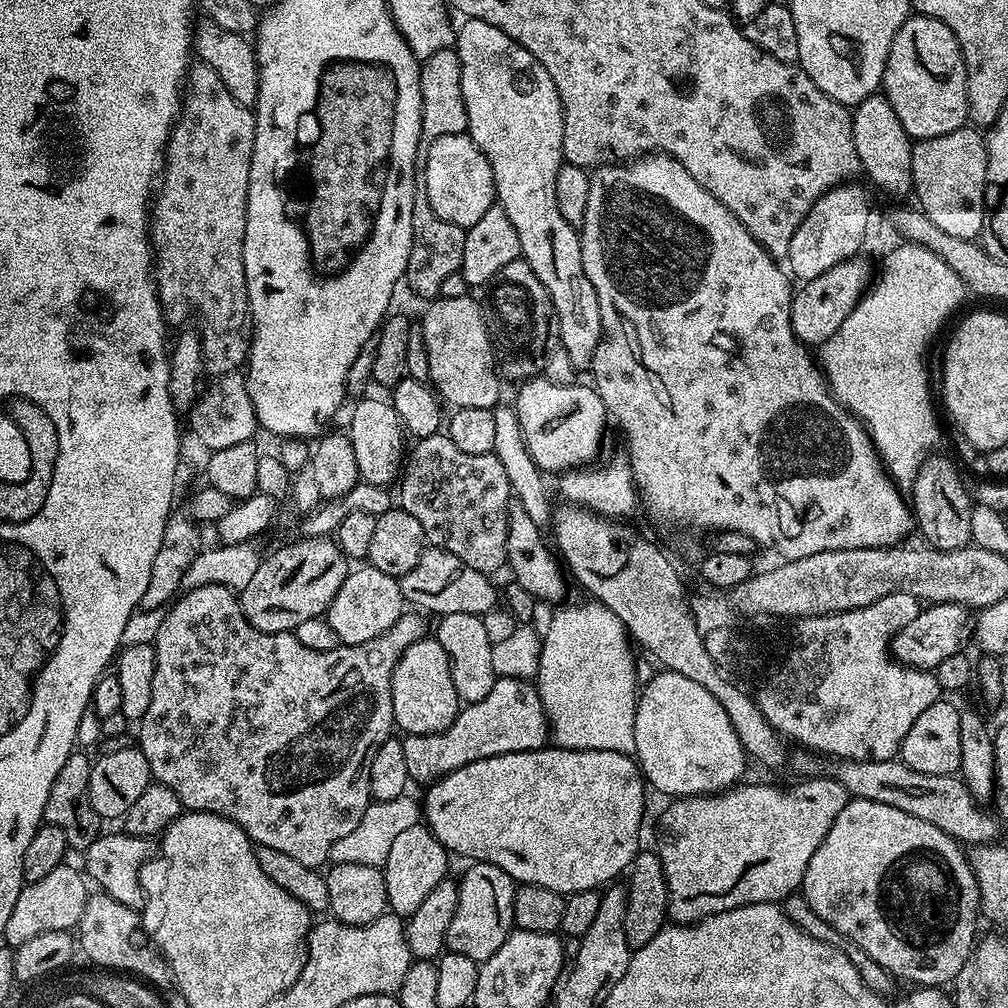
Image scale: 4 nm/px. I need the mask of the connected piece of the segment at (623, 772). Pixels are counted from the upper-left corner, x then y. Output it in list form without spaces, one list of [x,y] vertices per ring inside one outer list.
[[[545,746],[545,747],[542,747],[542,748],[537,748],[537,749],[536,749],[536,751],[535,751],[535,752],[515,752],[515,753],[514,753],[514,754],[498,754],[498,755],[497,755],[497,756],[495,756],[495,757],[494,757],[494,758],[482,758],[482,759],[481,759],[481,760],[479,760],[479,761],[478,761],[478,762],[470,762],[470,766],[462,766],[462,770],[454,770],[454,771],[453,771],[453,772],[451,772],[451,773],[450,773],[450,774],[446,774],[446,775],[445,775],[445,776],[443,776],[443,778],[441,778],[441,780],[436,780],[436,781],[435,781],[435,782],[434,782],[434,783],[432,783],[432,784],[429,784],[429,785],[427,785],[427,788],[426,788],[426,791],[425,791],[425,792],[428,792],[428,793],[426,793],[426,794],[425,794],[425,796],[422,796],[422,816],[423,816],[423,819],[424,819],[424,820],[425,820],[425,821],[426,821],[426,826],[427,826],[427,827],[428,827],[428,828],[429,828],[429,829],[430,829],[430,831],[431,831],[431,832],[432,832],[432,833],[433,833],[433,834],[434,834],[434,838],[438,838],[438,842],[442,842],[442,846],[443,846],[443,847],[444,847],[444,849],[446,849],[446,850],[447,850],[447,851],[448,851],[448,852],[449,852],[449,853],[450,853],[450,854],[451,854],[451,855],[452,855],[452,856],[453,856],[453,857],[456,857],[456,856],[465,856],[465,858],[466,858],[466,859],[465,859],[465,861],[468,861],[468,862],[479,862],[479,863],[482,863],[482,864],[493,864],[493,865],[494,865],[494,866],[498,866],[498,867],[499,867],[499,868],[500,868],[500,869],[501,869],[501,870],[503,870],[503,872],[505,872],[505,873],[506,873],[506,874],[510,874],[510,878],[511,878],[511,879],[512,879],[512,880],[514,880],[514,881],[517,881],[517,882],[519,882],[519,883],[520,883],[520,884],[537,884],[537,885],[538,885],[538,886],[546,886],[546,887],[547,887],[547,888],[549,888],[549,889],[550,889],[550,890],[554,890],[554,891],[555,891],[555,892],[558,892],[558,893],[561,893],[561,894],[571,894],[571,893],[573,893],[573,892],[581,892],[581,891],[582,891],[582,890],[596,890],[596,889],[599,889],[599,888],[600,888],[600,887],[601,887],[601,886],[600,886],[600,885],[599,885],[599,884],[604,884],[604,883],[605,883],[605,884],[604,884],[604,885],[607,885],[607,884],[608,884],[608,883],[609,883],[609,882],[612,882],[612,881],[608,881],[608,882],[607,882],[607,880],[612,880],[612,879],[614,879],[614,878],[615,878],[615,876],[616,876],[616,875],[618,875],[618,874],[619,874],[619,872],[620,872],[620,871],[621,871],[621,872],[620,872],[620,875],[621,875],[621,873],[623,873],[623,872],[624,872],[624,871],[625,871],[625,869],[627,869],[627,868],[628,868],[628,867],[629,867],[629,865],[631,865],[631,862],[632,862],[632,860],[633,860],[633,858],[635,858],[635,856],[636,856],[636,853],[637,853],[637,852],[639,852],[639,851],[641,851],[641,847],[640,847],[640,844],[639,844],[639,830],[640,830],[640,827],[641,827],[641,825],[643,825],[643,824],[644,824],[644,823],[645,823],[645,820],[646,820],[646,818],[644,818],[644,788],[645,788],[645,789],[646,789],[646,781],[645,781],[645,779],[644,779],[644,777],[643,777],[643,775],[642,775],[642,773],[641,773],[641,771],[640,771],[640,765],[639,765],[639,764],[637,764],[637,763],[636,763],[636,761],[635,761],[635,759],[633,759],[633,757],[632,757],[632,756],[627,756],[627,755],[626,755],[626,754],[618,754],[618,753],[617,753],[617,752],[615,752],[615,751],[614,751],[614,750],[570,750],[570,749],[569,749],[569,748],[557,748],[557,747],[555,747],[555,746]]]

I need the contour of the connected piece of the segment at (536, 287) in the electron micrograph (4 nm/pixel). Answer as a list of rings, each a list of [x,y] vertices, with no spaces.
[[[521,258],[502,266],[487,292],[486,319],[501,377],[515,382],[539,377],[556,336],[556,311],[546,286],[538,282],[534,270]]]

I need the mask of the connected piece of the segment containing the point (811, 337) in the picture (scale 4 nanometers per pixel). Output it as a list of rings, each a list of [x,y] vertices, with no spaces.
[[[857,254],[851,260],[834,266],[834,270],[818,274],[818,278],[807,281],[801,287],[804,289],[801,292],[799,289],[793,295],[790,322],[799,343],[805,346],[825,344],[830,334],[834,334],[834,330],[838,330],[838,326],[846,322],[846,314],[850,314],[874,276],[874,268],[872,272],[871,266],[862,257],[863,255]]]

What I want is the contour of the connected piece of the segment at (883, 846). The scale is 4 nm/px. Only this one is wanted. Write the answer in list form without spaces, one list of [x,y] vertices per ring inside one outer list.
[[[852,798],[846,806],[842,806],[842,814],[834,818],[834,826],[830,826],[830,834],[822,838],[822,846],[814,850],[814,858],[810,858],[810,866],[806,866],[802,895],[810,910],[818,914],[818,918],[822,918],[831,928],[838,930],[847,940],[853,940],[867,956],[874,958],[874,962],[878,962],[878,966],[882,966],[889,976],[893,978],[901,976],[902,979],[909,980],[909,985],[912,986],[951,985],[964,963],[968,961],[968,956],[978,940],[976,916],[978,917],[980,906],[980,891],[976,889],[976,879],[972,867],[968,864],[965,849],[945,832],[938,830],[938,826],[930,826],[930,822],[922,822],[922,818],[914,818],[914,814],[906,814],[906,810],[898,810],[882,802]]]

